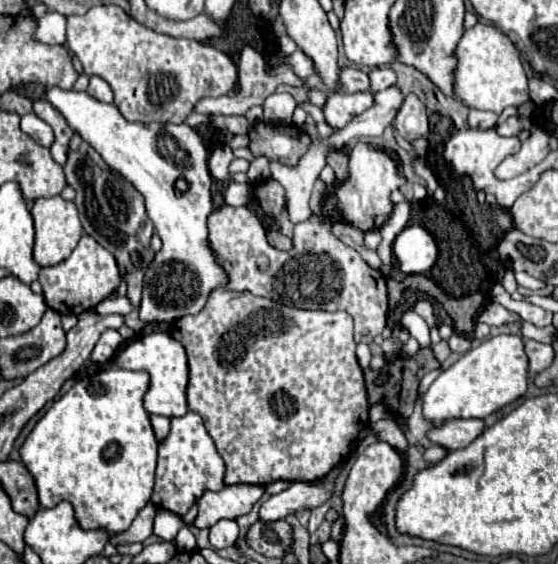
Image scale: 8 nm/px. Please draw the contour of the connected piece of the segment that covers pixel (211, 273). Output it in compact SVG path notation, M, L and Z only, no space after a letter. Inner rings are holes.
M52 87L46 89L46 99L64 115L68 125L146 199L146 211L154 223L154 231L162 239L162 249L156 253L144 277L144 309L140 305L140 319L146 323L170 323L188 313L198 313L206 303L208 293L226 283L222 267L216 265L212 251L208 249L206 219L214 205L210 195L212 177L208 169L208 151L200 133L188 123L128 123L114 105L96 101L88 93ZM178 177L184 177L190 187L176 197L174 183Z

